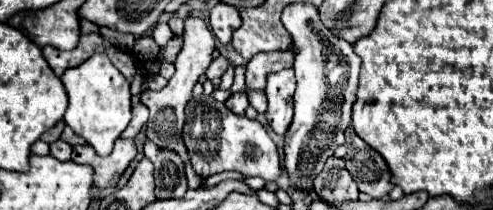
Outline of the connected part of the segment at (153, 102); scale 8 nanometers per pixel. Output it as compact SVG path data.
M185 17L185 33L183 33L183 47L175 59L175 75L169 79L167 87L163 87L161 91L151 91L151 89L145 89L141 91L141 103L145 103L151 111L151 117L147 121L147 137L159 145L159 147L167 147L167 149L175 149L183 161L185 161L185 174L188 181L188 187L190 189L198 188L204 182L203 177L199 177L191 165L189 165L189 159L187 159L187 151L185 151L185 145L183 145L183 139L181 139L181 131L183 131L183 121L185 121L185 115L183 115L183 109L185 105L189 103L191 99L191 89L193 85L197 83L199 75L203 75L207 71L207 67L211 65L213 61L213 51L215 51L215 35L213 31L209 29L209 25L199 19L199 17Z

